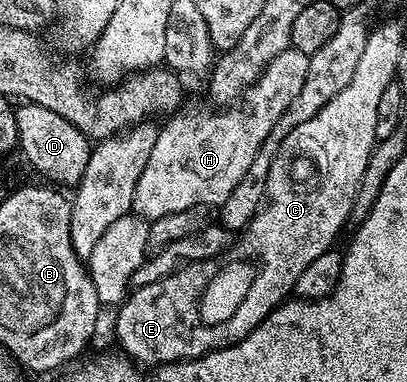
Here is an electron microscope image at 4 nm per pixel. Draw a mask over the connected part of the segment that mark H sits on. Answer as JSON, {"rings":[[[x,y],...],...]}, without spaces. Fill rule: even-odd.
{"rings":[[[293,47],[276,55],[246,90],[246,113],[226,113],[230,111],[194,105],[190,113],[171,116],[167,120],[170,122],[159,128],[152,155],[144,166],[144,175],[140,175],[140,183],[136,183],[133,212],[139,217],[153,219],[197,205],[222,206],[224,199],[232,195],[232,187],[244,179],[244,171],[248,171],[252,159],[256,159],[256,151],[264,147],[264,139],[268,139],[272,127],[276,127],[276,119],[280,119],[280,115],[288,111],[288,103],[300,95],[309,62],[307,54]]]}

